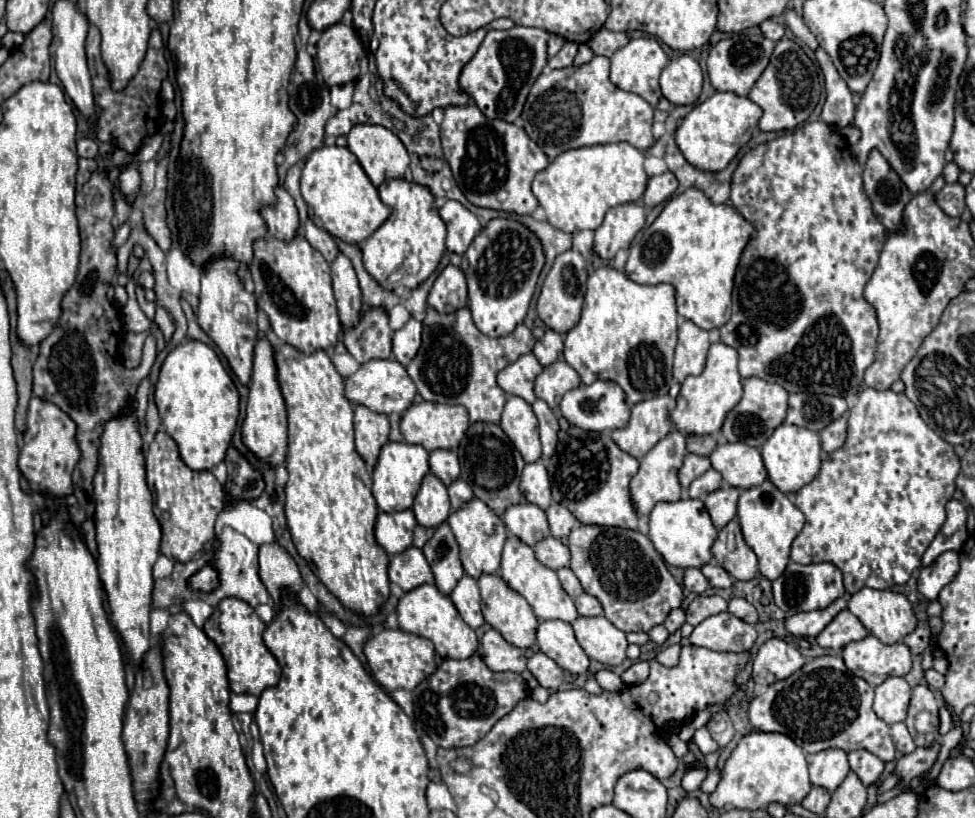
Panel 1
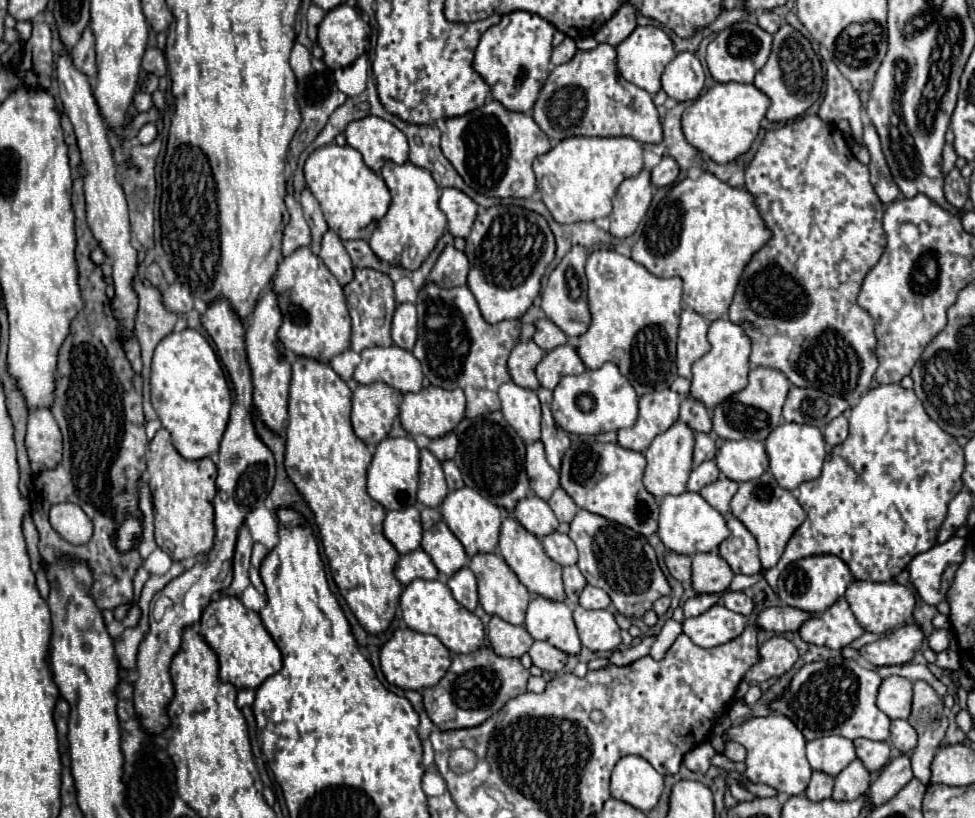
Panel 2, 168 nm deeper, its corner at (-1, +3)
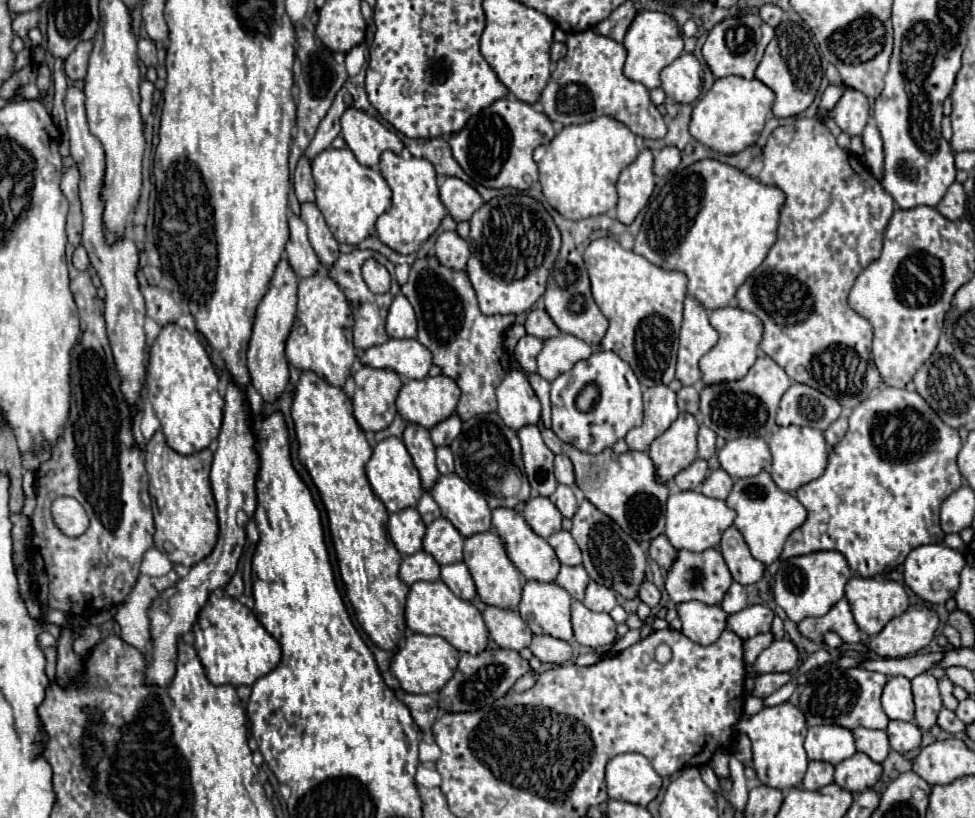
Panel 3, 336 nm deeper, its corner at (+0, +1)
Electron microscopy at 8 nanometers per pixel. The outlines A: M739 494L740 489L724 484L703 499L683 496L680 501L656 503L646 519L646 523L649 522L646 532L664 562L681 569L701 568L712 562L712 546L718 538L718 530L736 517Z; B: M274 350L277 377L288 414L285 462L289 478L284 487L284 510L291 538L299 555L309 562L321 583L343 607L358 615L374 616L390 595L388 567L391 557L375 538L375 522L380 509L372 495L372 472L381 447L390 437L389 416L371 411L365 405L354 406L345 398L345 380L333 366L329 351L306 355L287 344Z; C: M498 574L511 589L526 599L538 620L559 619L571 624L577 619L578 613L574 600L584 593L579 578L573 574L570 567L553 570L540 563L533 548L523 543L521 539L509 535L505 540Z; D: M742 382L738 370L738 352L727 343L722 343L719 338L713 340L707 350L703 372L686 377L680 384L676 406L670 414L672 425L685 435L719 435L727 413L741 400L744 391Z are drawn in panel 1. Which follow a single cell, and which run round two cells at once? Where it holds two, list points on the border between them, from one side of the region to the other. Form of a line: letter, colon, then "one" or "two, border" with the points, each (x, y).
A: two, border (703, 499), (702, 502), (711, 521), (718, 529)
B: two, border (354, 406), (352, 422), (355, 450), (362, 458), (366, 468), (371, 472)
C: two, border (556, 570), (555, 572), (562, 588), (574, 599)
D: one

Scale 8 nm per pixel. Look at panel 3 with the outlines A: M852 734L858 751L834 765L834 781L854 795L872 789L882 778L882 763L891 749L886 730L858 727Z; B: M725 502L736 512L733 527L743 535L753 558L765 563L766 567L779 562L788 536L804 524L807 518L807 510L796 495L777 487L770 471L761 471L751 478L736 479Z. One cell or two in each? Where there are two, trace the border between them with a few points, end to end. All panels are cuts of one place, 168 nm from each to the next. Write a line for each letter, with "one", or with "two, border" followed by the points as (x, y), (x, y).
A: two, border (857, 751), (862, 751), (875, 761), (881, 763)
B: one

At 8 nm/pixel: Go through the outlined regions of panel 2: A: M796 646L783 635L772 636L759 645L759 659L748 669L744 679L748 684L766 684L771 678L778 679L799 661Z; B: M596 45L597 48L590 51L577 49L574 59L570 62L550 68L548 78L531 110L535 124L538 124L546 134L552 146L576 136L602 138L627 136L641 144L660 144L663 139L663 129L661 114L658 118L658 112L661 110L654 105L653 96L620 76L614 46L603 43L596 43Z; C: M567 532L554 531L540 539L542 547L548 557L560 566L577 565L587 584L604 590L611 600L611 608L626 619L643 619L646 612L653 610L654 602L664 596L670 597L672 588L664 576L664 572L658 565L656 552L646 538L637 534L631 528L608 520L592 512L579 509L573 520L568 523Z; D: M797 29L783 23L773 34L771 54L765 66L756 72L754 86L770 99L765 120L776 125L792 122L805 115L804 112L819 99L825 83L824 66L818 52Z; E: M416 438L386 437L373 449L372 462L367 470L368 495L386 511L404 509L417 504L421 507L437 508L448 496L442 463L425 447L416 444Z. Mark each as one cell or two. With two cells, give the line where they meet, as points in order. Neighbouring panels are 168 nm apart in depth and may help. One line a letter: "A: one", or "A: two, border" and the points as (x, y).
A: one
B: one
C: two, border (566, 532), (576, 548), (578, 555), (577, 564)
D: one
E: two, border (422, 447), (419, 454), (418, 485), (416, 491), (416, 501), (418, 503)

